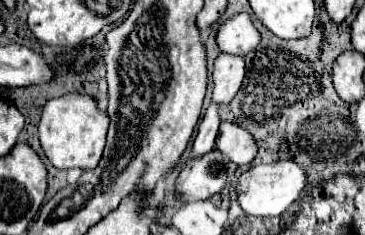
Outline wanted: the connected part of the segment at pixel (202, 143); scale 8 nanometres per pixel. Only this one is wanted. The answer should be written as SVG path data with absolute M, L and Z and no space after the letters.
M212 104L206 112L206 116L200 120L200 130L196 134L196 140L192 144L192 156L204 156L212 150L214 140L218 136L218 126L220 126L220 118L218 118L218 104Z

